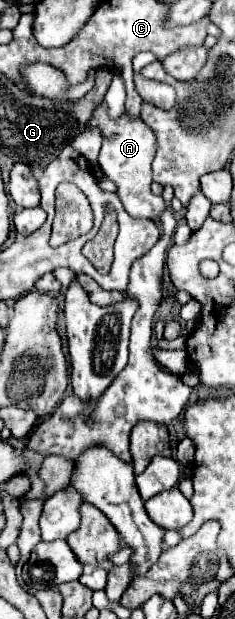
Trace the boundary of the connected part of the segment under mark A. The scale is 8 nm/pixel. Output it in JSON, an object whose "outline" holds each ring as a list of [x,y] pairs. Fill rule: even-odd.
{"outline":[[[102,103],[100,109],[96,109],[96,115],[92,115],[90,127],[102,127],[104,131],[104,153],[100,153],[100,171],[116,183],[116,195],[120,197],[124,209],[132,217],[142,219],[160,219],[160,215],[166,211],[166,201],[162,197],[152,195],[152,159],[156,149],[156,135],[152,129],[146,127],[146,123],[130,121],[126,115],[122,115],[118,121],[112,121],[106,113],[106,105]]]}

